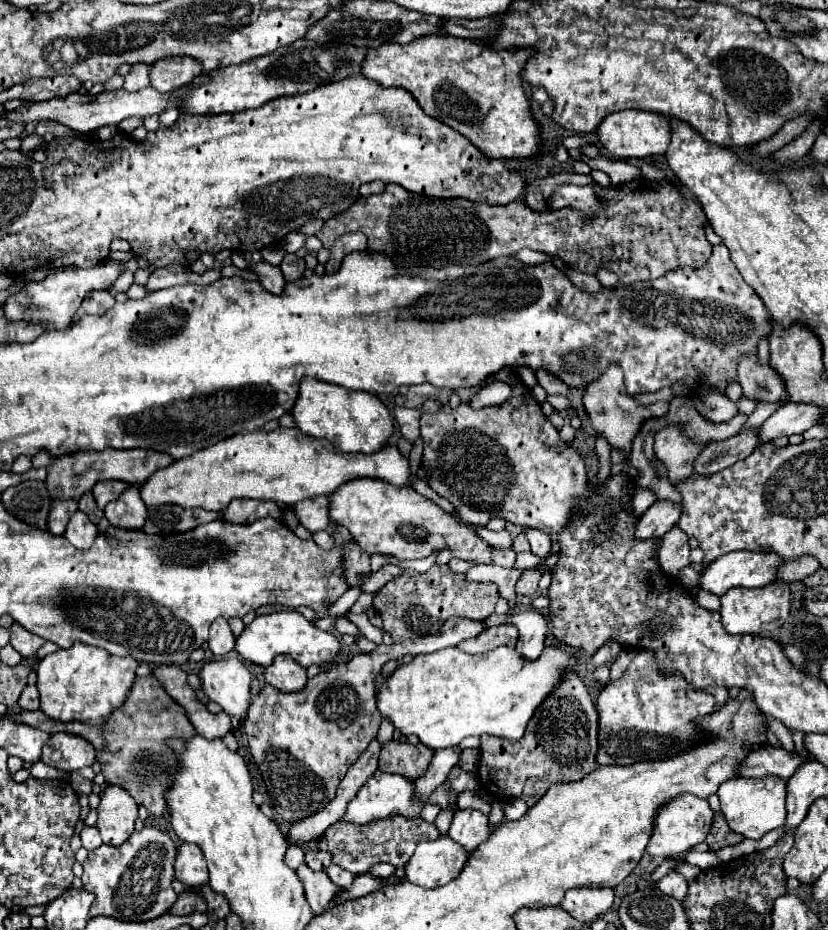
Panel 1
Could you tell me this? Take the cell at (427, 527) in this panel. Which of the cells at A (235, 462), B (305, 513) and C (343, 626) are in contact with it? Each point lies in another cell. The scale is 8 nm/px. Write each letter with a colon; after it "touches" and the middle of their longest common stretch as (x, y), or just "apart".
A: touches (370, 477)
B: touches (327, 510)
C: apart

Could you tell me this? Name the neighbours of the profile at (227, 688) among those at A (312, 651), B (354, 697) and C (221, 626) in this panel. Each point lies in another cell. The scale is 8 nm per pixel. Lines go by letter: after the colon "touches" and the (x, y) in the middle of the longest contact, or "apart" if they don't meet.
A: touches (239, 656)
B: touches (247, 709)
C: touches (223, 656)

